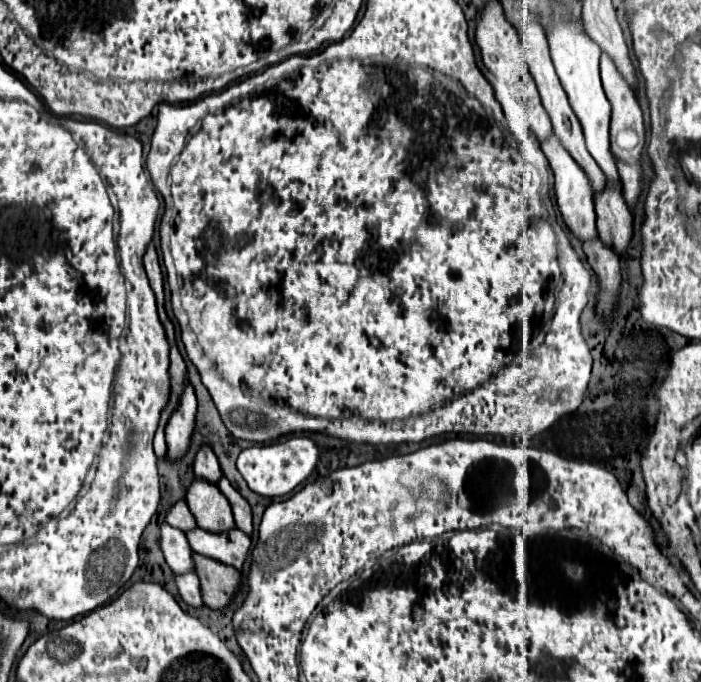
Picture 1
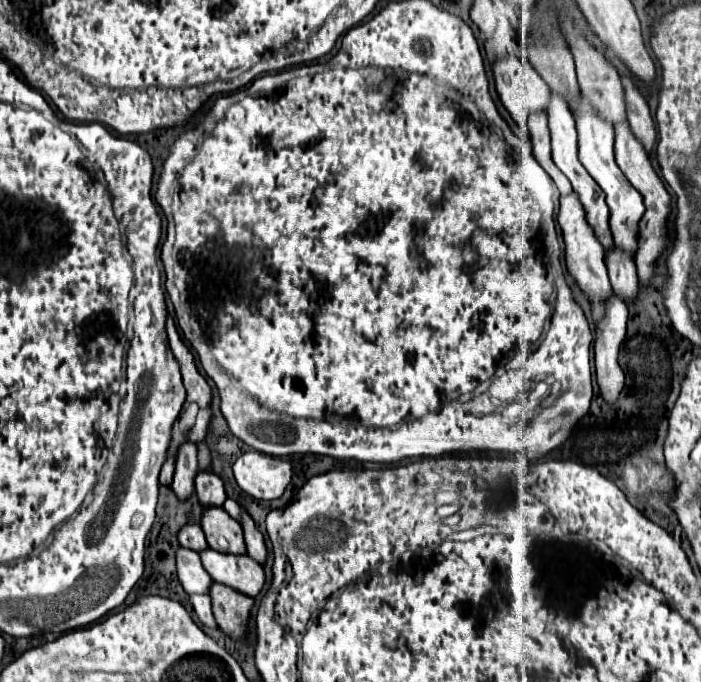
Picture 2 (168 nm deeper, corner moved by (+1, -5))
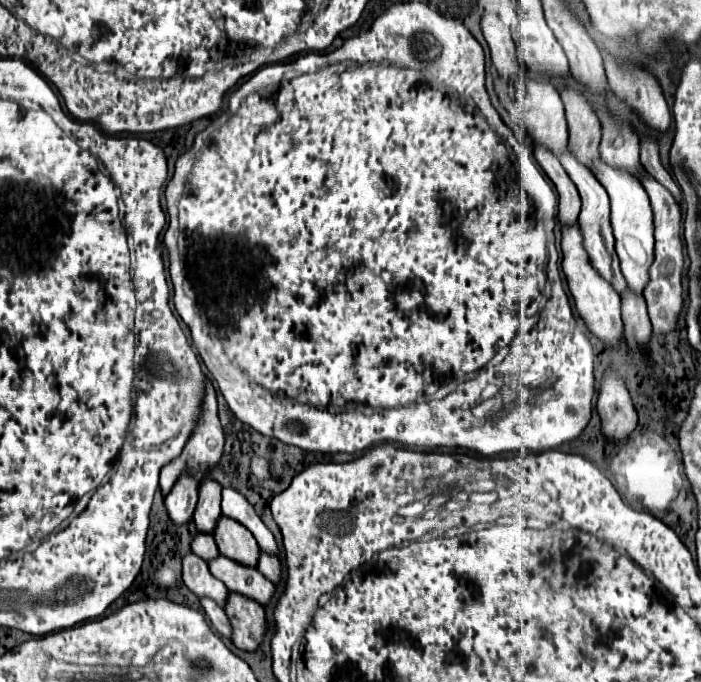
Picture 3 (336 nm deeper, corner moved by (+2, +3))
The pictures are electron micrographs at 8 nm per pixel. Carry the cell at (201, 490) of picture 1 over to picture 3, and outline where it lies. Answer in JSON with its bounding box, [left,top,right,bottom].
[214,516,260,566]

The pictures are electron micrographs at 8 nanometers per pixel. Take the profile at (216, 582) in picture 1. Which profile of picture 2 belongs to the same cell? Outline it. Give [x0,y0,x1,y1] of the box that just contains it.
[209,582,255,642]

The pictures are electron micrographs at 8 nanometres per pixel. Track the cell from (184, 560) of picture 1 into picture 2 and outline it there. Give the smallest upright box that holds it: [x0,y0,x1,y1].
[177,548,211,594]

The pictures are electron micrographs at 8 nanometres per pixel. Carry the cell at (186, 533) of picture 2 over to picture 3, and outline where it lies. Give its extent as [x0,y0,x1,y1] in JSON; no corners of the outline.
[192,532,220,560]

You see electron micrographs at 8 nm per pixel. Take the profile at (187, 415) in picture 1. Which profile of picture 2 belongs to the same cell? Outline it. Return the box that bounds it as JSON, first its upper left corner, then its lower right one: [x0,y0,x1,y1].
[173,442,197,500]

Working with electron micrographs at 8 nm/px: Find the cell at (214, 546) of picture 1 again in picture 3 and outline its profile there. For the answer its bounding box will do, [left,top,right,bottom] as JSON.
[208,556,274,604]

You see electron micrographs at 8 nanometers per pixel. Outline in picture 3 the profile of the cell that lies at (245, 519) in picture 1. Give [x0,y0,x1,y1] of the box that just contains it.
[256,550,280,582]

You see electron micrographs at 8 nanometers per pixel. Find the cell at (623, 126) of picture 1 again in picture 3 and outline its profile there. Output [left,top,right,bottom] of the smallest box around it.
[640,168,684,334]

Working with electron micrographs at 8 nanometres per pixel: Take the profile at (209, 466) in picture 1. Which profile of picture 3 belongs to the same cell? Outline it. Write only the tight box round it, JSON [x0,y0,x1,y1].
[194,478,222,534]

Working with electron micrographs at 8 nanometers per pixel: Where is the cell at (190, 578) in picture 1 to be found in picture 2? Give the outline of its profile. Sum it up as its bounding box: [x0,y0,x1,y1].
[191,594,217,628]

